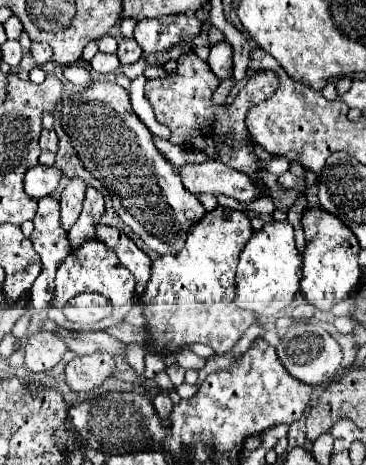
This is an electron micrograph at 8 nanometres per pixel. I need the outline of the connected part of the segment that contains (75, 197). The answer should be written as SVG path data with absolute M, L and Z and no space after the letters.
M73 177L67 181L63 193L61 193L61 225L65 227L65 231L69 231L69 227L77 221L83 201L85 201L85 181L81 177Z

